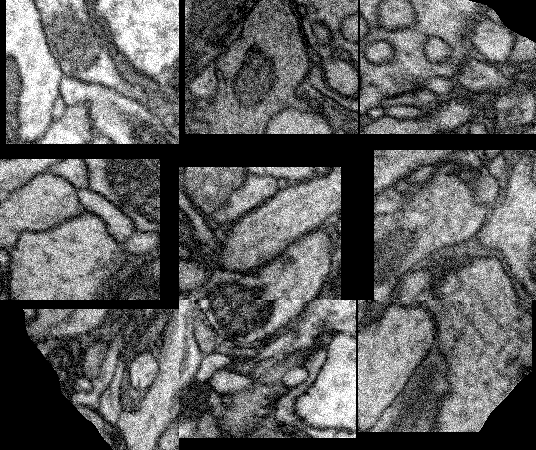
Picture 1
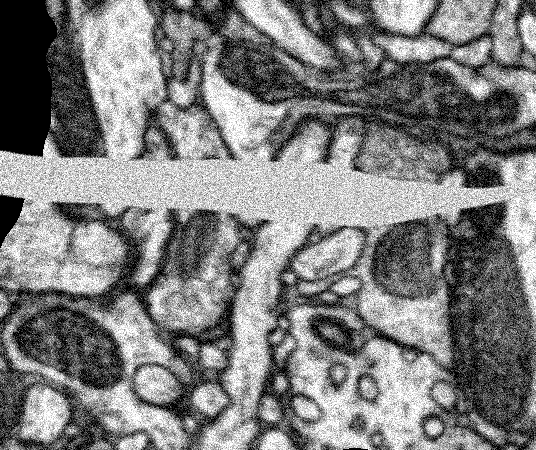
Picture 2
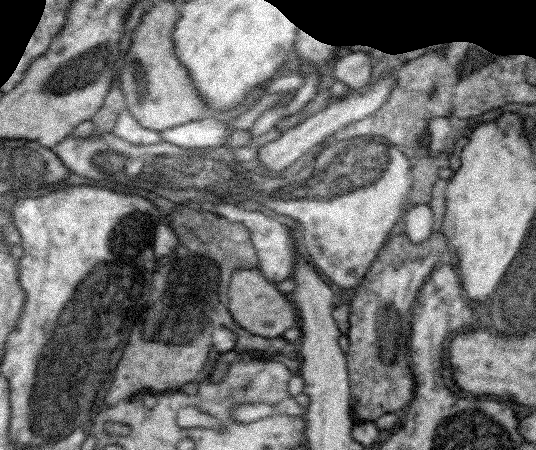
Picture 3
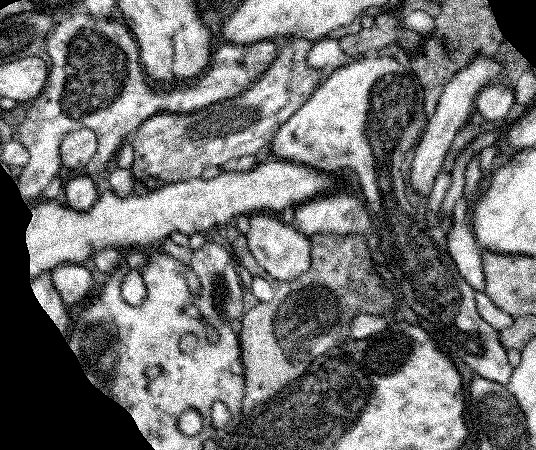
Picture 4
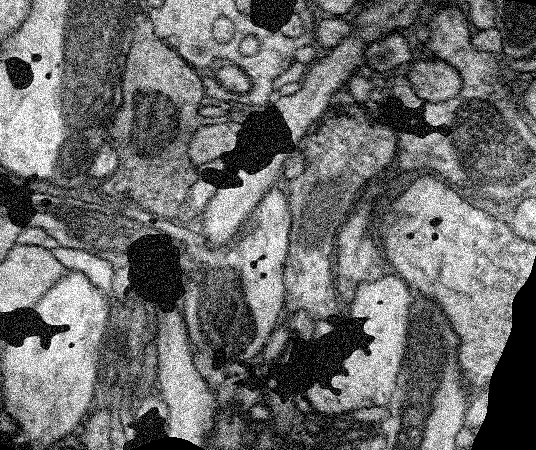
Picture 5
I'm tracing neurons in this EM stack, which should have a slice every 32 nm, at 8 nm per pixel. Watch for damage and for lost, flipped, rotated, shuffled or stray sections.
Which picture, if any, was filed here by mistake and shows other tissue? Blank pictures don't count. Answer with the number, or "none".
none

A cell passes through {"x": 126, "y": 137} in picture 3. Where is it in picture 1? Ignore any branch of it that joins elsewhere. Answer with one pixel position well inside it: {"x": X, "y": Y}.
{"x": 74, "y": 167}

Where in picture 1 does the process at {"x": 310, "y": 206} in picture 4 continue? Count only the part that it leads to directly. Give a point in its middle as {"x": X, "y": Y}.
{"x": 254, "y": 189}

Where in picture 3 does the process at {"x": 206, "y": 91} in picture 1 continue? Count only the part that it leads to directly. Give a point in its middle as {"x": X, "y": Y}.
{"x": 165, "y": 243}

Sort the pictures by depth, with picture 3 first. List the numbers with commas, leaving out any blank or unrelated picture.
3, 4, 2, 5, 1

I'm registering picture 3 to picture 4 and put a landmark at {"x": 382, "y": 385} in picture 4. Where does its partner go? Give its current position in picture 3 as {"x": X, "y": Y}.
{"x": 101, "y": 253}

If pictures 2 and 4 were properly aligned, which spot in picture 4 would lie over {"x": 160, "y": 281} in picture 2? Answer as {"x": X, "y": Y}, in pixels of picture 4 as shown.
{"x": 180, "y": 117}

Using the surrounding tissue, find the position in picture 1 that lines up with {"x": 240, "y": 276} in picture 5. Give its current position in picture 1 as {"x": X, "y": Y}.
{"x": 252, "y": 299}

